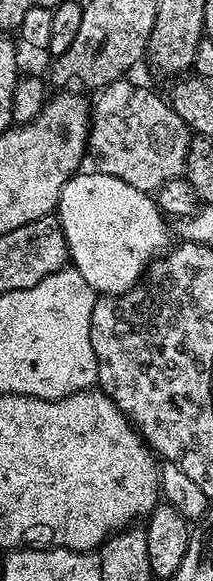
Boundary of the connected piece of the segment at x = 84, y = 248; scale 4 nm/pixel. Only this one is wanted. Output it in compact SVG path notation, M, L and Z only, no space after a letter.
M78 172L63 184L55 211L67 240L69 262L98 295L128 295L128 290L142 281L149 263L170 249L170 223L152 193L131 188L119 176L85 173Z

